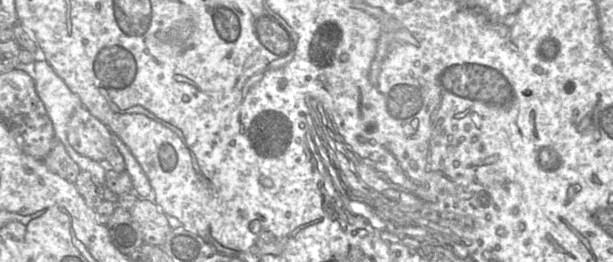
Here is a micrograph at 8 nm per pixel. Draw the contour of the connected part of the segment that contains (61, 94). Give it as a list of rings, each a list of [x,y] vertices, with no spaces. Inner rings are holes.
[[[41,56],[34,61],[34,82],[52,122],[54,137],[60,142],[68,141],[67,125],[76,108],[83,106],[80,98]]]

